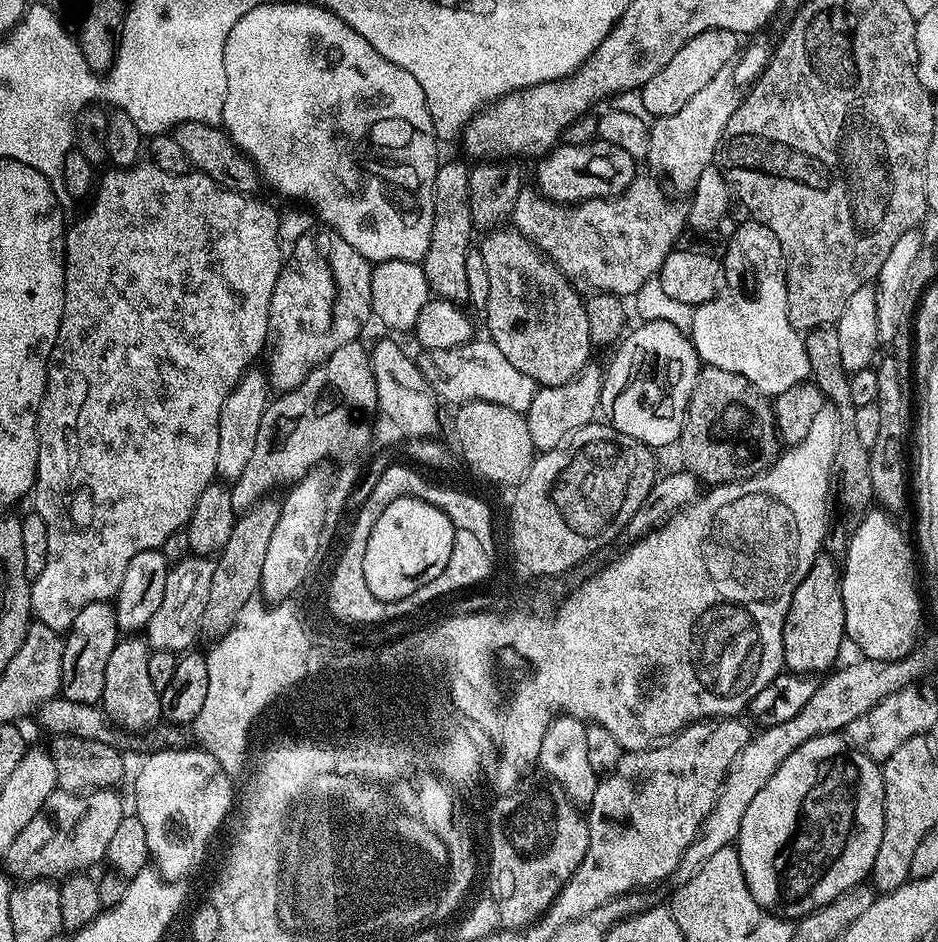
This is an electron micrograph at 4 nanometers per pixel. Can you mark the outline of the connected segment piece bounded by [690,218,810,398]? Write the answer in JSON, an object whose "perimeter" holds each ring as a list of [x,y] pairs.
{"perimeter":[[[741,219],[722,255],[722,287],[715,298],[695,305],[690,333],[696,353],[707,367],[730,370],[746,378],[769,398],[809,379],[801,333],[788,321],[784,255],[778,234],[762,222]]]}

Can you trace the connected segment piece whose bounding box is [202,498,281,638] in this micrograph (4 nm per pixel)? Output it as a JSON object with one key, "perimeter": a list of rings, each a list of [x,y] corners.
{"perimeter":[[[265,498],[257,500],[236,517],[234,530],[230,530],[230,542],[215,557],[214,582],[210,582],[210,602],[206,604],[202,618],[202,632],[205,637],[219,638],[234,626],[242,606],[250,602],[250,596],[259,590],[260,564],[266,562],[266,550],[270,547],[270,537],[274,526],[278,526],[281,501]]]}

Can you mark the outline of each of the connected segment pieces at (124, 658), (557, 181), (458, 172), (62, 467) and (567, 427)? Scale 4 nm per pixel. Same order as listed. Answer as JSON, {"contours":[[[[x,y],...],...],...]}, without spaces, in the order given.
{"contours":[[[[128,634],[117,639],[114,651],[106,662],[106,686],[102,701],[104,713],[117,729],[144,732],[155,720],[161,719],[160,692],[150,682],[150,649],[140,634]]],[[[599,138],[584,145],[561,143],[547,153],[537,164],[540,165],[536,168],[535,187],[540,195],[556,204],[579,204],[581,200],[607,200],[613,196],[621,196],[638,175],[637,160],[630,154],[626,154],[626,150],[622,150],[622,146],[614,146]]],[[[445,159],[434,178],[434,226],[430,234],[430,250],[422,267],[431,291],[439,299],[464,302],[468,299],[466,286],[466,254],[473,247],[474,225],[470,214],[470,168],[460,160]]],[[[141,162],[134,165],[133,168],[113,167],[111,171],[106,173],[101,180],[99,177],[98,187],[94,192],[96,201],[93,202],[92,209],[73,228],[71,225],[64,234],[64,309],[58,326],[58,338],[52,347],[52,359],[48,362],[48,381],[44,387],[44,397],[40,403],[38,422],[36,423],[38,462],[36,463],[36,482],[34,485],[34,497],[36,496],[34,511],[40,515],[42,522],[46,522],[50,546],[46,550],[46,566],[42,566],[42,574],[38,574],[38,578],[31,581],[32,615],[39,623],[50,626],[50,630],[61,634],[67,633],[74,622],[74,618],[78,618],[80,611],[84,607],[90,606],[90,602],[111,601],[115,597],[116,591],[122,586],[122,578],[126,575],[126,566],[130,566],[130,558],[134,558],[134,554],[142,554],[142,550],[163,549],[166,538],[170,538],[170,534],[181,531],[187,525],[188,519],[192,517],[194,506],[198,502],[198,494],[202,494],[202,490],[206,490],[206,486],[213,483],[218,466],[218,418],[222,414],[222,402],[226,402],[230,390],[234,390],[234,386],[244,377],[245,372],[253,367],[252,359],[263,348],[265,351],[266,345],[269,343],[270,298],[274,294],[274,286],[278,282],[282,267],[282,252],[280,256],[282,241],[279,236],[280,212],[277,209],[272,209],[266,201],[255,200],[257,198],[255,195],[238,192],[234,188],[223,188],[221,184],[211,180],[209,176],[195,170],[189,170],[183,172],[181,176],[175,176],[166,170],[158,170],[156,164]]],[[[589,362],[570,382],[562,382],[558,386],[549,388],[537,387],[534,402],[526,414],[530,442],[533,449],[549,452],[565,443],[582,426],[593,423],[600,412],[600,395],[604,385],[605,369]]]]}

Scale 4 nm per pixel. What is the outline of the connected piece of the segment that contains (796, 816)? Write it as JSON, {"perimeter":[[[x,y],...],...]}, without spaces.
{"perimeter":[[[831,732],[810,738],[810,742],[802,742],[802,746],[774,770],[774,778],[754,794],[750,806],[746,806],[746,814],[742,814],[738,847],[746,884],[754,900],[768,912],[796,922],[871,877],[878,846],[882,846],[883,829],[884,774],[881,765],[843,735]]]}

